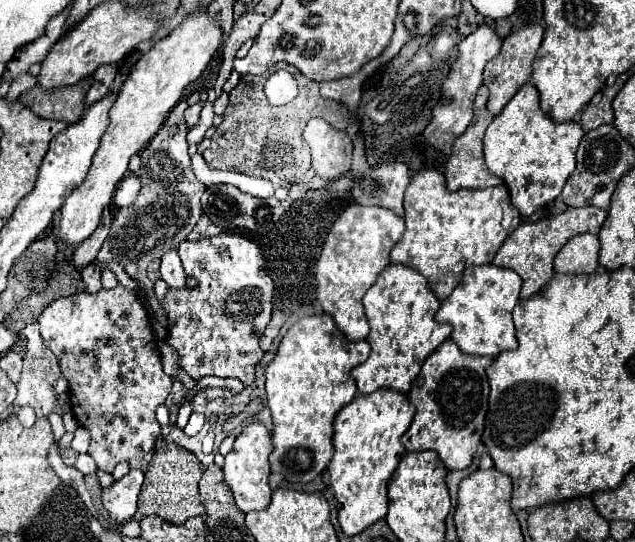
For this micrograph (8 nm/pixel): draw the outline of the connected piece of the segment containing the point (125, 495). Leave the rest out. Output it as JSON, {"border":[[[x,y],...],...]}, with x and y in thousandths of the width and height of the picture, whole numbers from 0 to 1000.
{"border":[[[206,865],[194,884],[181,887],[162,906],[162,932],[175,950],[178,965],[200,965],[216,943],[216,917],[225,891],[225,869]]]}

